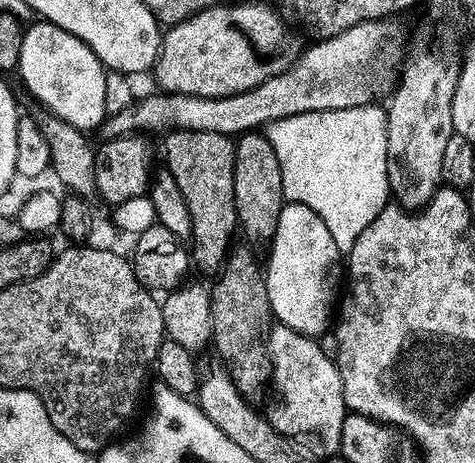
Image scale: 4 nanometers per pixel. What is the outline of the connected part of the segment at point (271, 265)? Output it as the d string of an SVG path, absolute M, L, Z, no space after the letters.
M294 204L284 205L283 211L281 212L281 224L277 224L277 236L269 243L269 251L271 250L271 259L266 259L265 262L265 273L267 275L267 287L269 288L269 304L271 305L272 315L282 325L293 328L297 333L304 334L307 338L320 339L326 333L328 333L330 324L333 322L333 314L331 318L331 305L336 305L337 294L335 298L335 286L331 281L335 278L335 269L339 266L339 258L341 258L341 251L337 248L337 244L333 240L333 232L329 232L329 228L325 228L325 220L321 220L321 216L317 216L317 212L313 212L308 206L297 206Z

